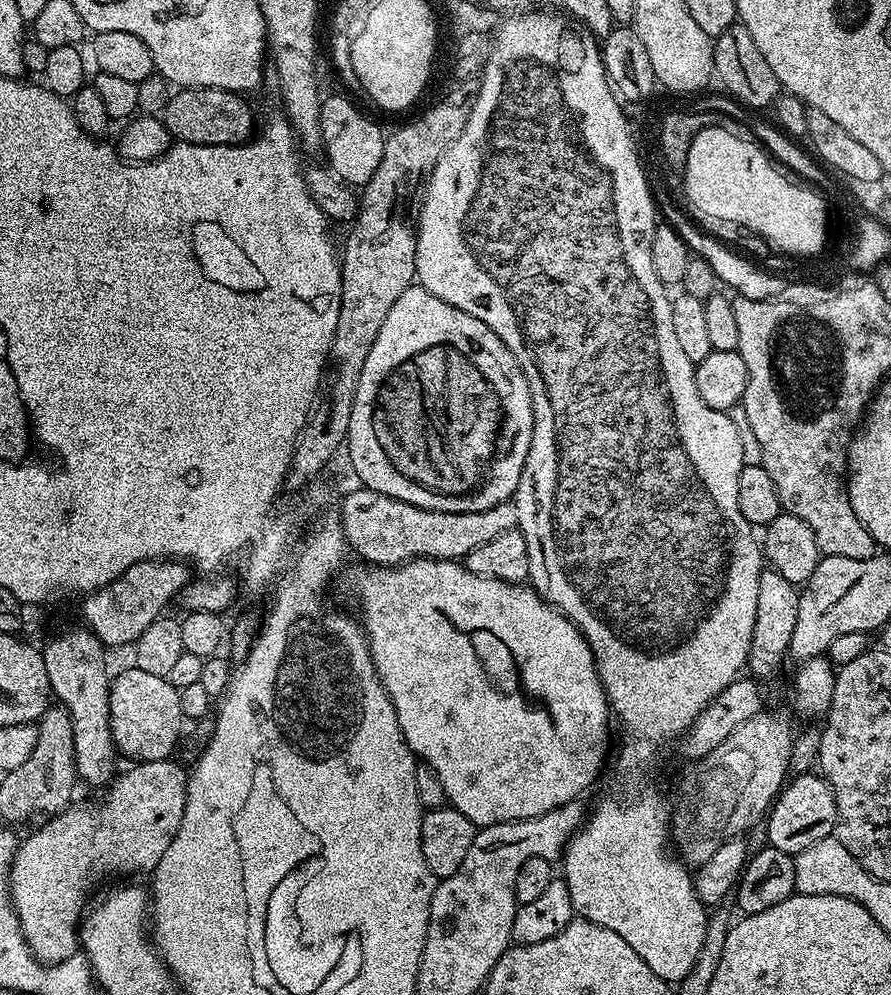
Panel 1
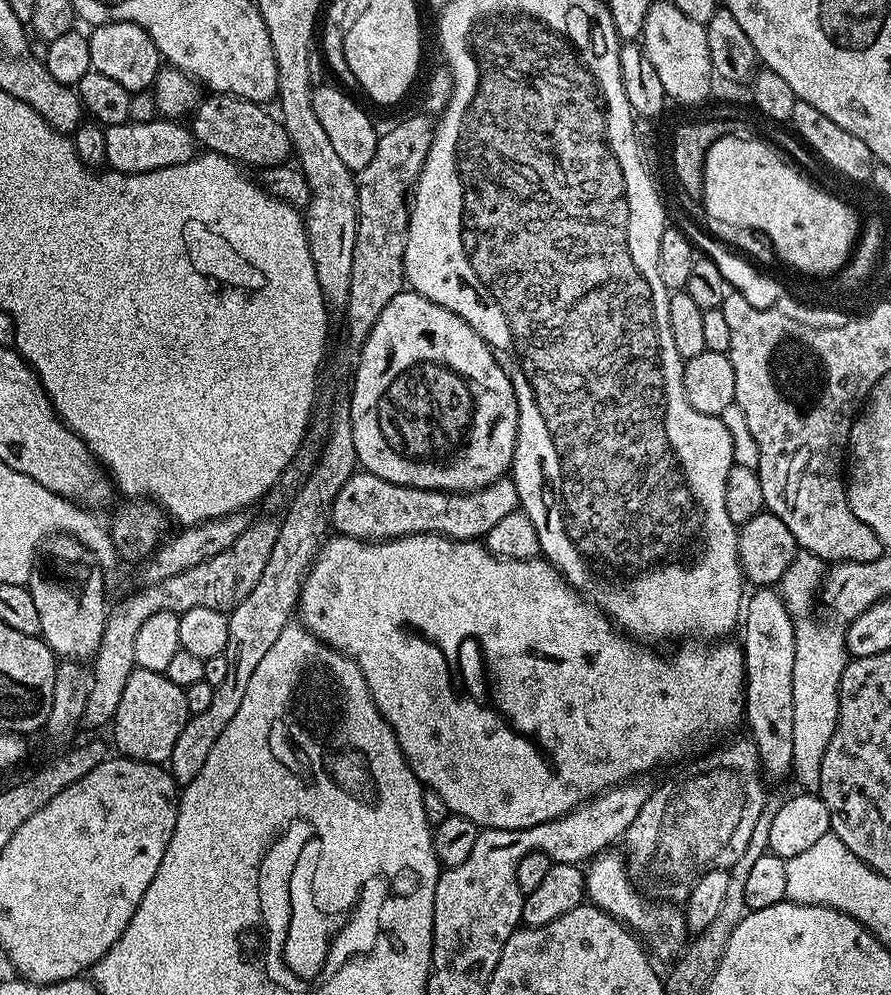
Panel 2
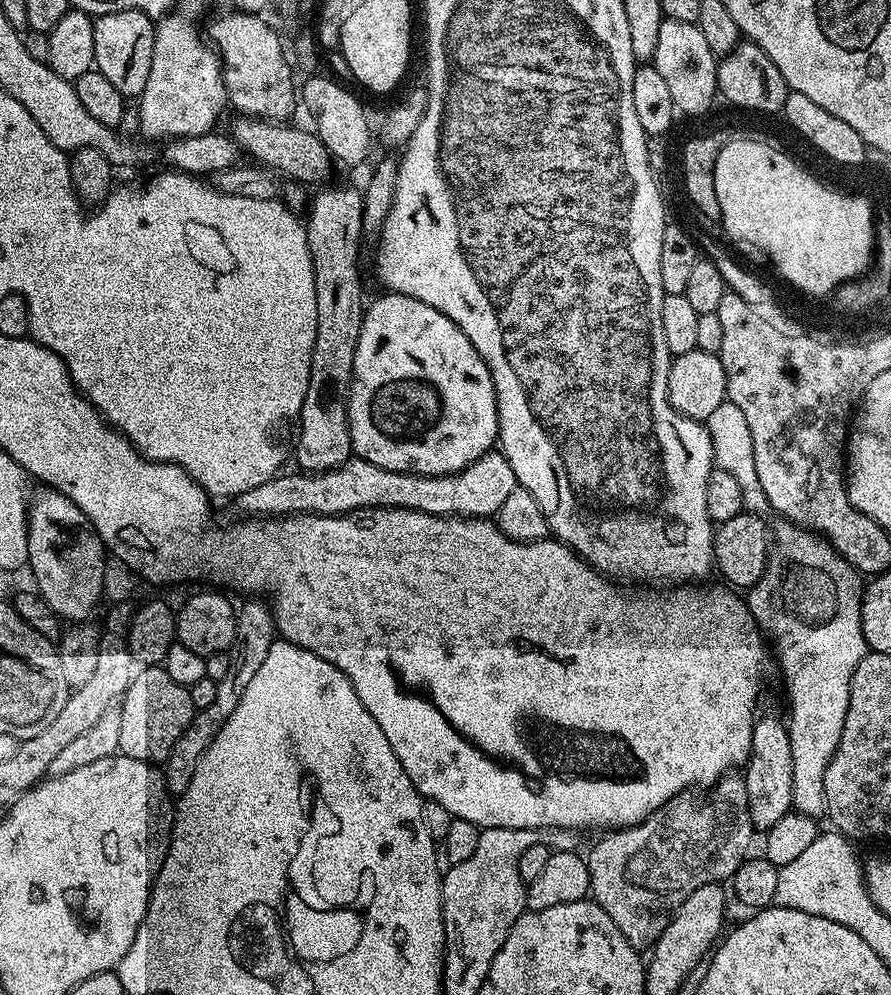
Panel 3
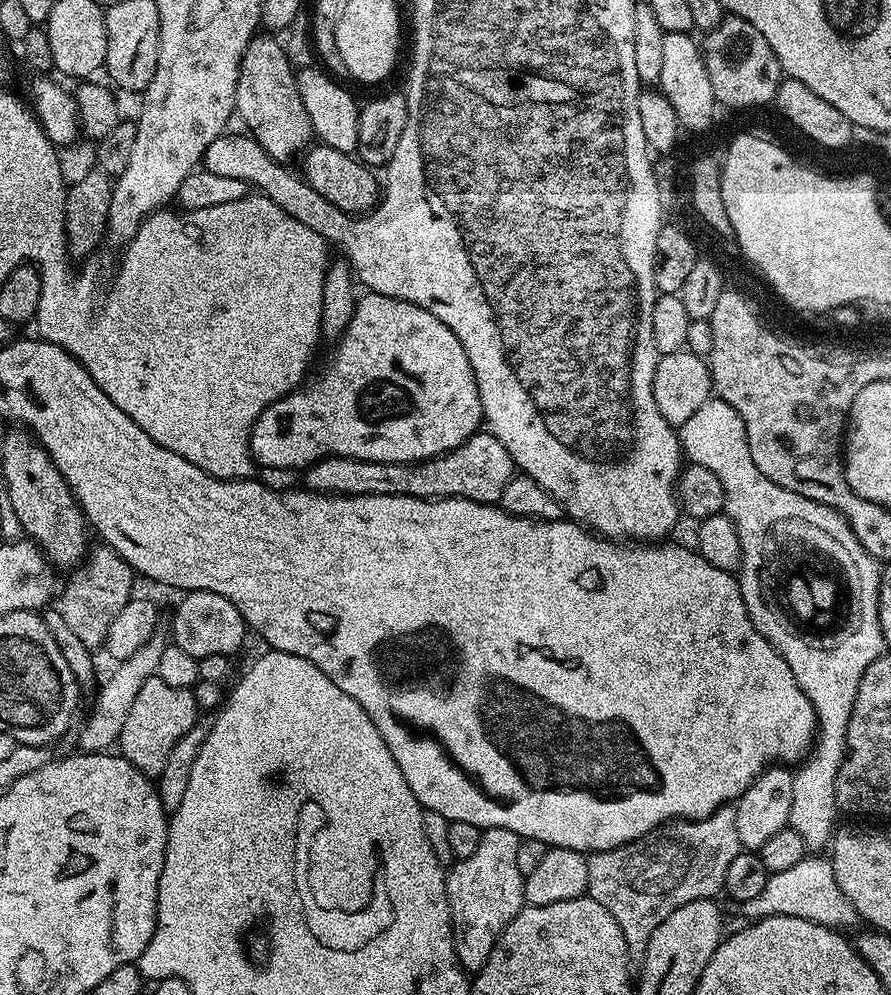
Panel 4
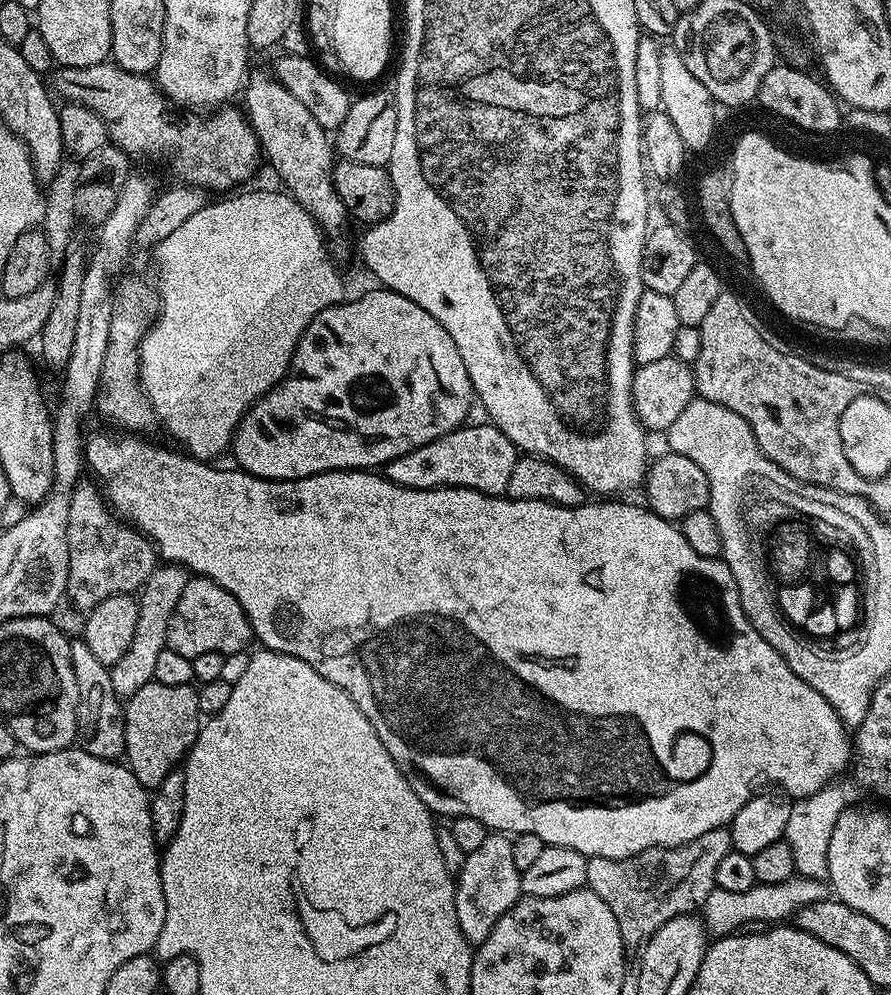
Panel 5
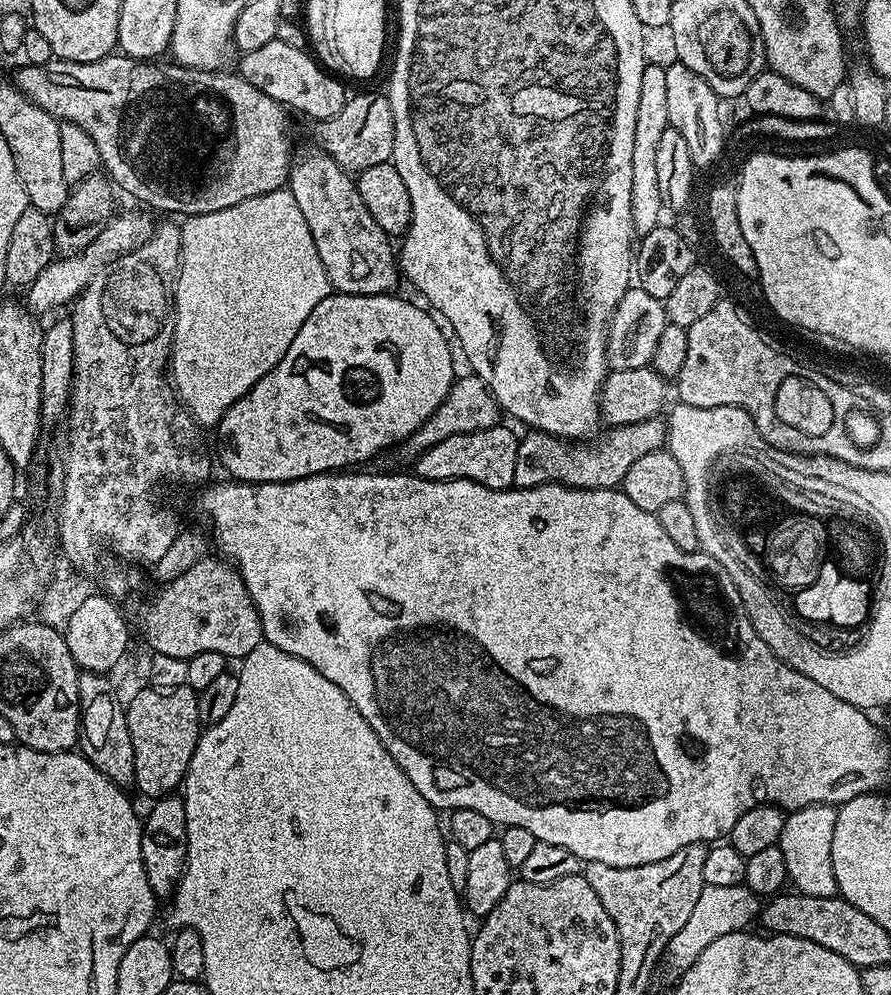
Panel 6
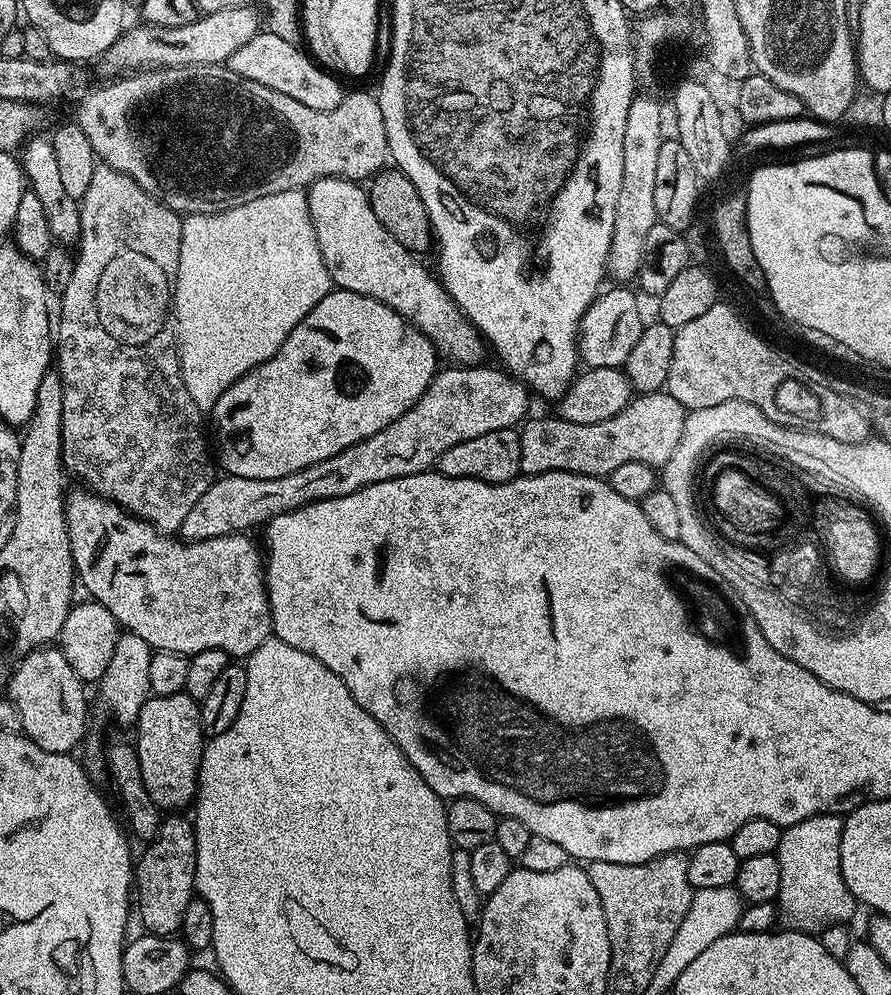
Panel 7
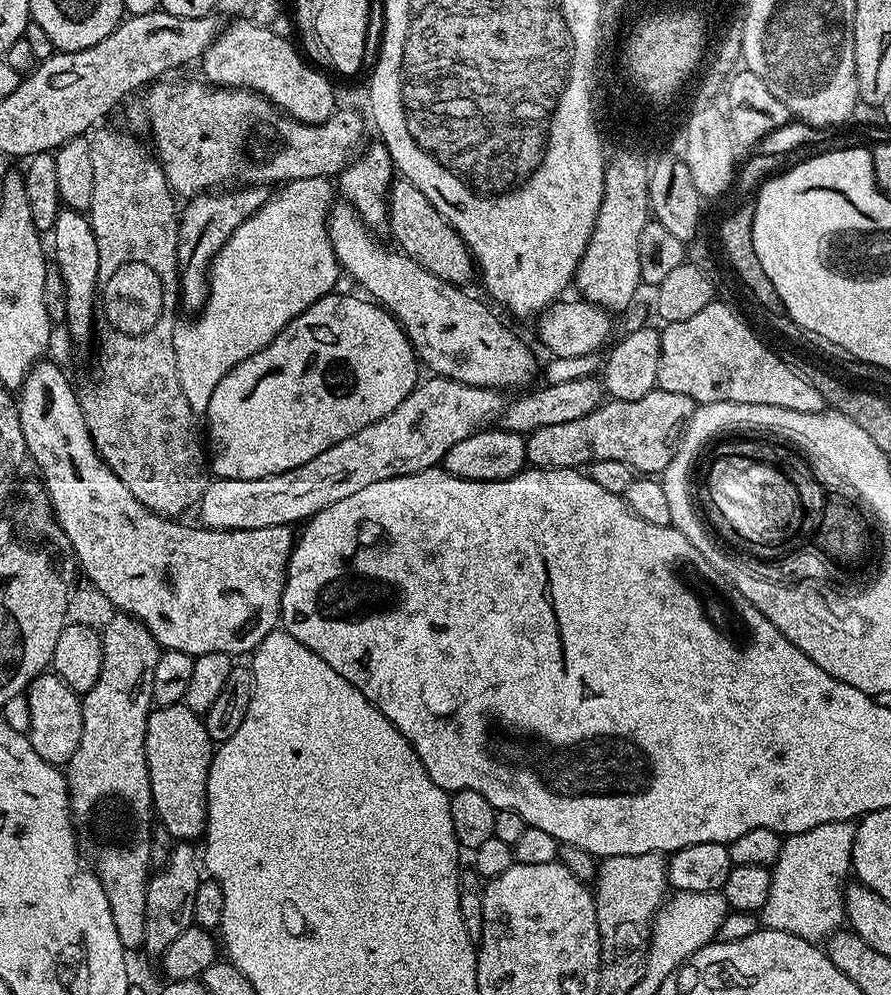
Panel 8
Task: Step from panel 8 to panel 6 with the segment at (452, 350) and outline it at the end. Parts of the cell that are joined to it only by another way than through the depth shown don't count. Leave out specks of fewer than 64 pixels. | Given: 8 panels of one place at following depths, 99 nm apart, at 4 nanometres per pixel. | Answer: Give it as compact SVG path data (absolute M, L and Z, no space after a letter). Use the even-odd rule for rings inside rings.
M323 154L317 157L317 160L304 160L301 164L300 161L293 163L286 187L294 194L294 202L298 202L298 210L302 210L306 226L310 226L310 238L314 238L314 246L318 250L318 258L322 258L328 280L337 293L345 296L382 296L391 293L395 289L392 287L402 280L394 248L392 252L393 241L363 204L357 181L332 157Z

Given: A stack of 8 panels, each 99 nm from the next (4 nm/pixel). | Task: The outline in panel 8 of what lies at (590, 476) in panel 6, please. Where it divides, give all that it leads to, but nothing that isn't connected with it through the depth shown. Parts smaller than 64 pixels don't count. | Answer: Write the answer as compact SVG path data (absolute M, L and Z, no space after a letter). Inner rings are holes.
M659 390L646 394L637 400L613 400L601 403L590 414L574 418L574 422L561 422L559 426L542 426L527 433L526 454L528 464L533 468L574 468L583 469L595 460L613 460L626 462L640 474L660 474L676 453L680 439L684 437L686 426L696 409L696 401L686 394L670 394Z

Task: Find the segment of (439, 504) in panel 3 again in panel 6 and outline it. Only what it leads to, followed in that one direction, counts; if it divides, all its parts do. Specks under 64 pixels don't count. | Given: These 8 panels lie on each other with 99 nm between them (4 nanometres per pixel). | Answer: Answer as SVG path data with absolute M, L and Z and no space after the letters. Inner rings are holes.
M504 427L474 430L470 434L454 434L454 438L438 442L438 446L430 446L430 450L416 457L415 475L424 480L469 480L494 490L513 487L518 436Z

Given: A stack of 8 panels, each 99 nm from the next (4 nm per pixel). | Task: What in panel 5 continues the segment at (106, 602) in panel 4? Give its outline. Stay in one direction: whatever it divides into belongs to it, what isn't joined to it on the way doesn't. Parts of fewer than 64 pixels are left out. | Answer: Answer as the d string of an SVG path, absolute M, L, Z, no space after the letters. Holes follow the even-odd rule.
M95 483L77 484L70 498L70 518L66 526L66 538L70 550L70 570L68 571L67 599L72 599L80 614L87 614L100 602L106 602L111 596L126 596L139 593L150 574L158 567L158 553L151 540L143 532L132 526L125 526L114 515L106 503L101 489Z

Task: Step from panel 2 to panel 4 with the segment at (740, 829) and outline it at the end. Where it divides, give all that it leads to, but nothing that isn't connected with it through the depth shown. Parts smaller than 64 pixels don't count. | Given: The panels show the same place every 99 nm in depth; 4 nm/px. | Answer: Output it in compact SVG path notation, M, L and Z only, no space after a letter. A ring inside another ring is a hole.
M725 806L701 820L681 820L665 822L659 828L643 836L641 840L632 840L629 844L623 844L610 850L594 852L588 856L588 879L587 895L594 902L606 906L618 922L618 930L622 930L622 938L626 938L628 958L632 962L643 961L644 952L648 949L650 938L678 906L686 906L686 902L695 900L710 900L721 895L726 869L730 862L738 858L741 846L738 842L738 830L734 827L736 809Z

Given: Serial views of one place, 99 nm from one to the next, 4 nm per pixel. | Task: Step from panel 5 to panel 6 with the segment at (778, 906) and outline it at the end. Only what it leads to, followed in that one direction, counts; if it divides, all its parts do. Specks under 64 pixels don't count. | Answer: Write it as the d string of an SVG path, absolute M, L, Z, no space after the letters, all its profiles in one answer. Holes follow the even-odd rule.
M813 804L793 809L784 820L779 846L785 855L786 870L791 885L805 896L832 897L837 895L837 879L834 878L831 843L837 822L833 805ZM744 883L738 886L710 886L705 884L702 894L698 894L698 902L694 905L694 910L690 913L689 920L682 925L682 930L670 938L662 966L662 972L674 978L680 977L714 942L717 938L723 938L726 934L743 932L749 927L748 923L755 921L759 917L762 907L761 897L755 896Z

